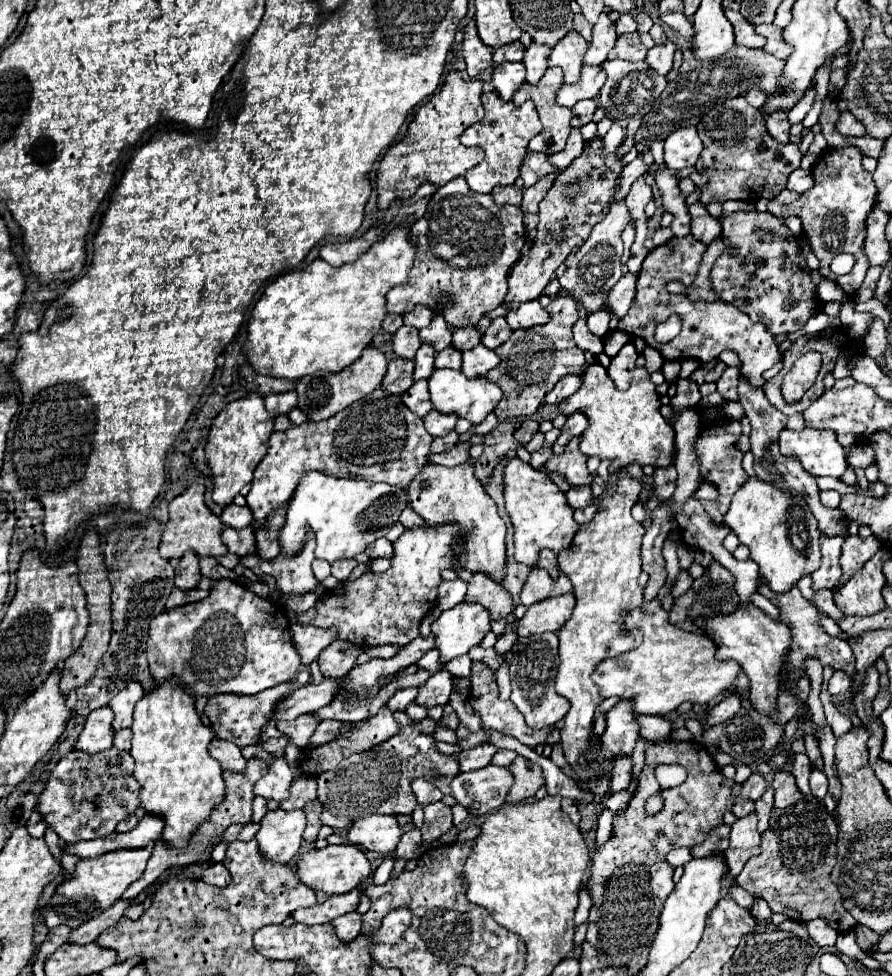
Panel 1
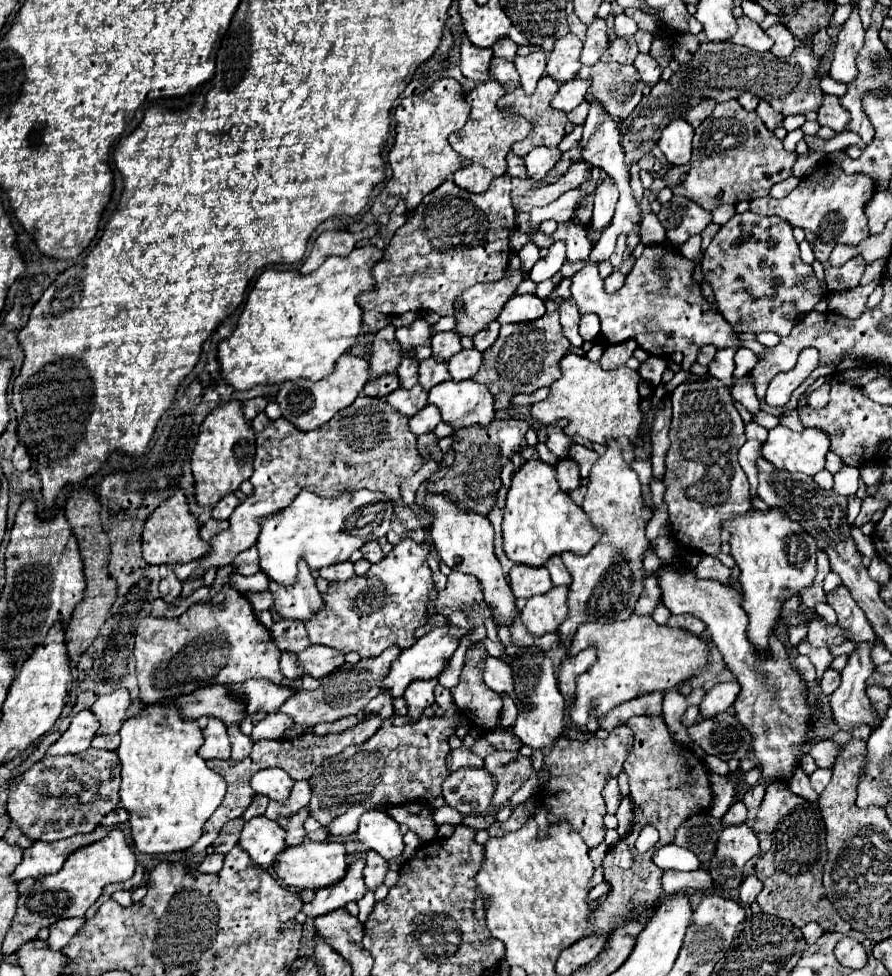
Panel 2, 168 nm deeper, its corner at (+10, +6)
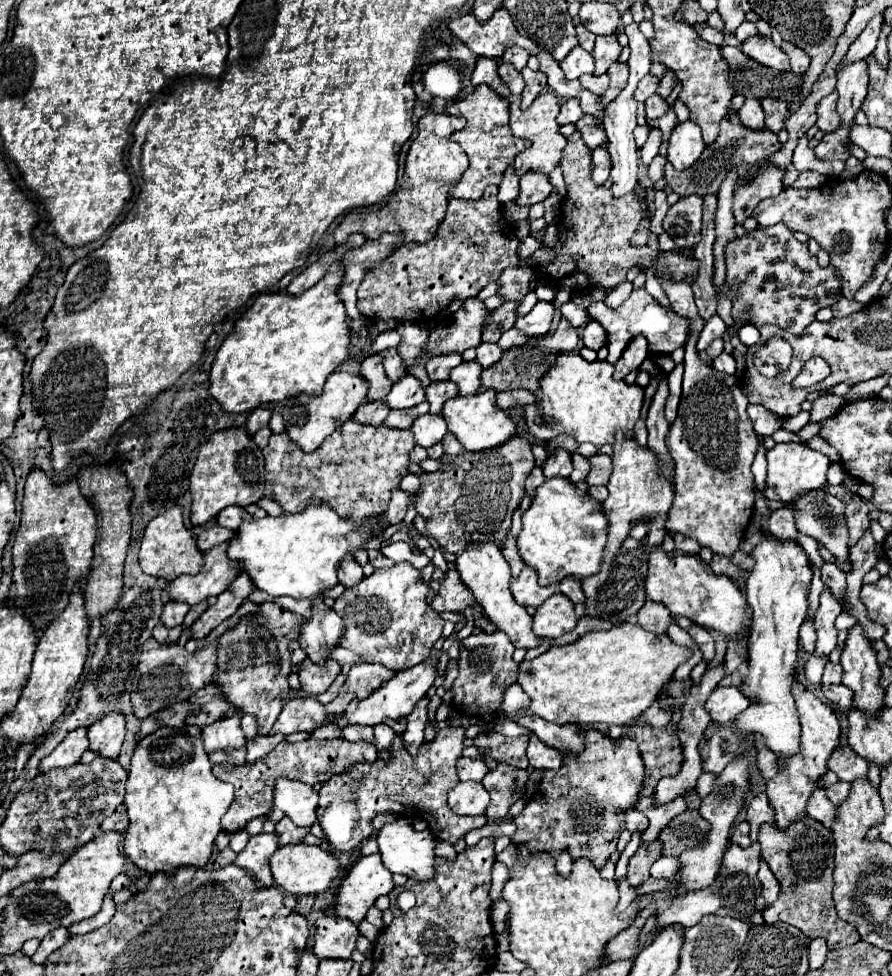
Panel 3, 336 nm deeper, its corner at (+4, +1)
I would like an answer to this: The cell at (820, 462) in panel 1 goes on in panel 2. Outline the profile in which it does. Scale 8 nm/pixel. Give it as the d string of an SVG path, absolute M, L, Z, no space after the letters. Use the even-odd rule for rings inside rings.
M776 426L768 432L762 456L776 468L814 476L824 470L828 450L830 436L822 430L804 428L802 432L792 432L790 428Z

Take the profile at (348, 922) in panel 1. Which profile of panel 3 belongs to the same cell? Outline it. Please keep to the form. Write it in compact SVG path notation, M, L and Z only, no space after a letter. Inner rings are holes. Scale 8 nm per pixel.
M322 915L316 921L314 955L318 959L350 959L356 947L358 927L334 915Z

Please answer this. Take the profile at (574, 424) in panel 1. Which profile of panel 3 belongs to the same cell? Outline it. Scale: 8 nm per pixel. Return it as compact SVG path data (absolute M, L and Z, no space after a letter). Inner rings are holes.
M558 447L558 449L546 459L542 471L544 471L544 477L546 477L546 479L552 479L552 477L566 477L566 479L568 479L568 475L572 473L570 453Z

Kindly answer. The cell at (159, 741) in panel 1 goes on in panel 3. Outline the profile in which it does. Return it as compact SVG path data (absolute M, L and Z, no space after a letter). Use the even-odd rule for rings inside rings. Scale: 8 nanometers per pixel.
M164 727L138 741L132 763L128 769L124 805L130 817L128 831L124 835L124 855L142 871L174 875L180 867L204 867L212 857L216 835L222 831L220 819L228 811L234 799L234 787L222 783L212 775L212 763L202 747L200 737L186 737L184 731Z

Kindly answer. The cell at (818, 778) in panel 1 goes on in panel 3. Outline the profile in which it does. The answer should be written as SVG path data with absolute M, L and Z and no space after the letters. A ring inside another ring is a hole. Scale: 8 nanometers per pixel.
M840 781L840 783L832 785L832 787L828 787L828 789L826 789L826 795L828 795L828 799L830 799L834 805L844 803L844 799L848 799L848 791L850 791L850 787L852 787L850 783Z

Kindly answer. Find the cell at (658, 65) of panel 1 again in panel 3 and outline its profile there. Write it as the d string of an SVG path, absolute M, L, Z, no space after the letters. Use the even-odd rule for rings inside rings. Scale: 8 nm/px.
M654 75L642 77L640 83L638 83L638 87L636 87L636 91L634 91L634 99L636 99L638 103L644 103L650 95L656 93L656 87L658 87L658 79L656 79Z

